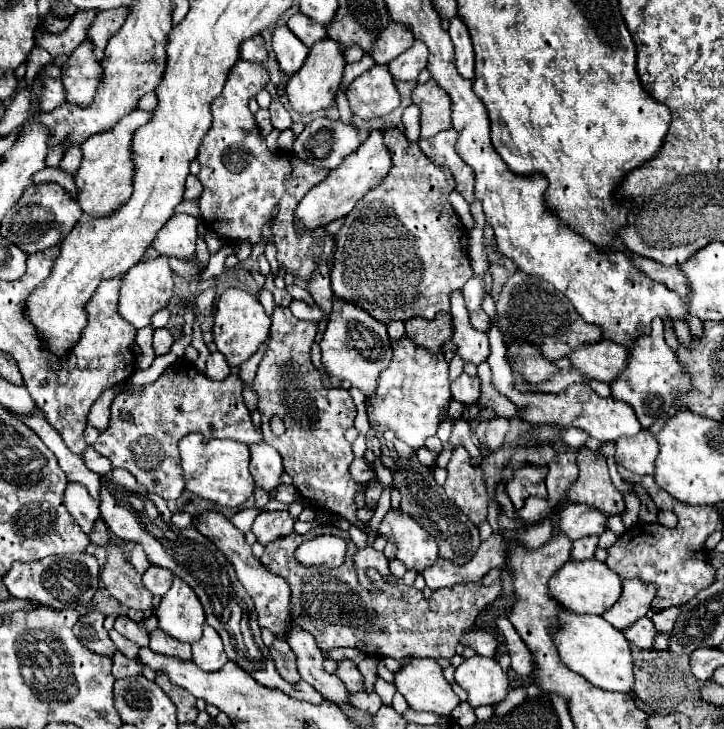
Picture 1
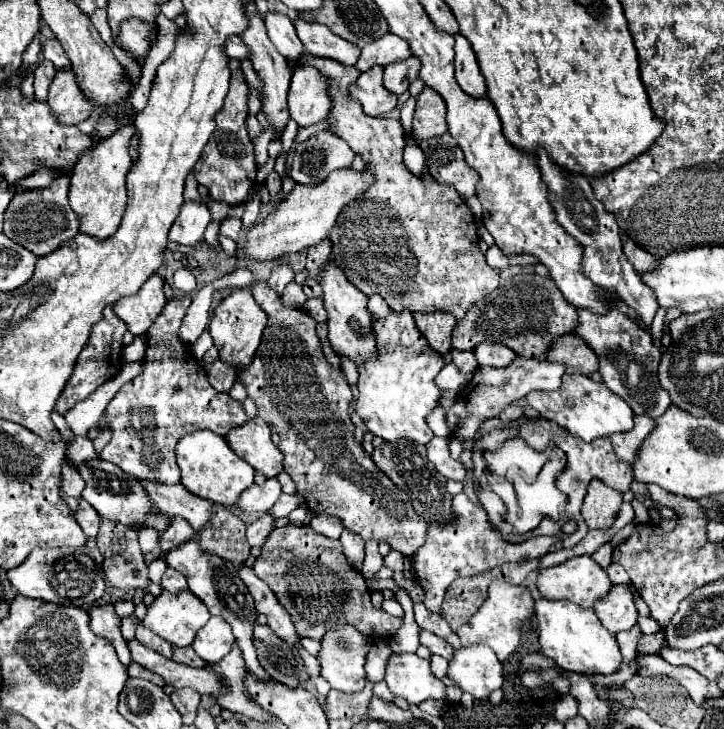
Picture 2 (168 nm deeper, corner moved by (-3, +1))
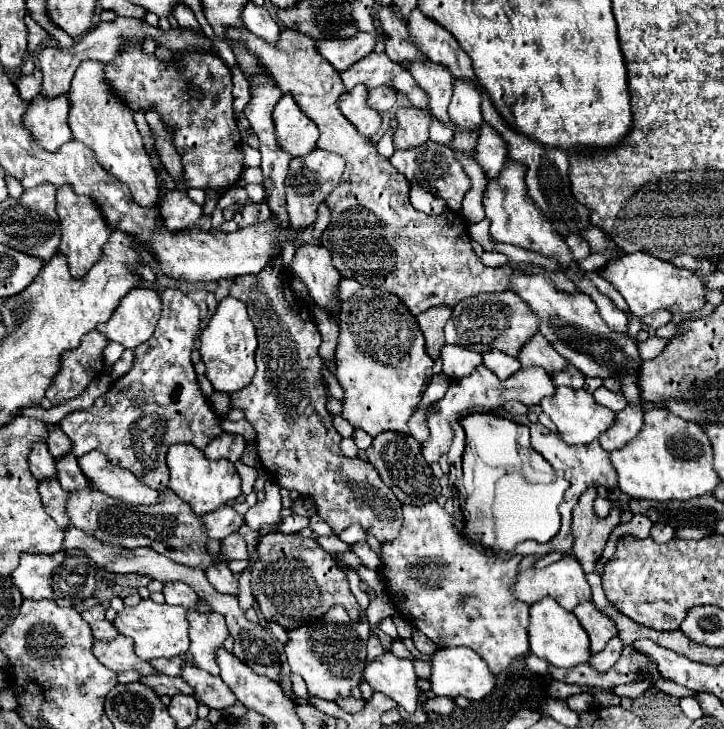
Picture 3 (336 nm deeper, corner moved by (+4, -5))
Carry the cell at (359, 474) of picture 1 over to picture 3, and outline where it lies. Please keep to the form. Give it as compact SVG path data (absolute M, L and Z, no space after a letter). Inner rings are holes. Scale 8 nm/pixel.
M381 432L373 438L373 444L367 448L367 458L379 472L381 480L393 490L401 504L423 506L441 496L439 478L433 476L431 466L421 454L421 444L413 436L403 436L397 432Z

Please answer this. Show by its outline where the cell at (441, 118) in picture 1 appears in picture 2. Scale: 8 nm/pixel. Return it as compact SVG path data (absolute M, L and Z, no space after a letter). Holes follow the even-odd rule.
M424 88L420 92L420 96L416 98L414 126L412 126L414 140L422 142L422 140L434 138L438 134L444 134L446 130L448 130L446 106L442 106L442 98L438 98L438 94L434 94L434 90Z

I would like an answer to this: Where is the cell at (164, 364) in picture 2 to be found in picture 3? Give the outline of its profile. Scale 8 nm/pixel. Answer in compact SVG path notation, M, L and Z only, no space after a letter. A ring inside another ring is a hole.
M163 290L161 300L163 300L163 312L157 322L157 328L145 344L139 344L135 348L133 368L125 376L117 378L109 388L109 392L99 396L99 400L95 400L91 408L81 412L71 412L59 422L59 428L71 438L73 454L77 458L91 450L99 450L107 456L111 464L127 468L137 478L141 478L149 488L155 490L163 490L169 480L169 468L165 464L165 454L169 446L185 442L203 450L213 438L223 434L221 416L213 412L209 400L201 394L201 388L197 384L197 374L191 362L193 338L201 322L199 306L181 290Z

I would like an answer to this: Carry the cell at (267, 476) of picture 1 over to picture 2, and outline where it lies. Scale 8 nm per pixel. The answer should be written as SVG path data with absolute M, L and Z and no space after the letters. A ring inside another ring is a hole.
M262 418L230 430L226 442L230 442L230 448L254 470L260 470L270 478L282 472L282 452L272 444L270 428Z

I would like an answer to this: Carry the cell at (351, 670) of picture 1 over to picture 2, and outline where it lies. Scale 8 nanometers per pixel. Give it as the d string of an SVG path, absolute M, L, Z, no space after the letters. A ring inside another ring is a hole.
M346 624L336 630L328 630L324 638L320 640L320 676L330 682L334 690L340 692L360 692L366 684L366 674L364 674L364 660L366 654L372 646L372 638L366 638L366 634L358 632L354 626Z

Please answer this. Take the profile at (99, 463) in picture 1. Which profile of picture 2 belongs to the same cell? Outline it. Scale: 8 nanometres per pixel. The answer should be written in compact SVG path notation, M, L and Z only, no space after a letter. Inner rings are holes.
M76 436L72 442L68 442L66 456L68 456L68 460L70 460L74 466L78 466L78 464L82 464L82 462L86 462L86 460L90 460L90 458L96 458L92 442L90 442L88 438L84 438L84 436Z

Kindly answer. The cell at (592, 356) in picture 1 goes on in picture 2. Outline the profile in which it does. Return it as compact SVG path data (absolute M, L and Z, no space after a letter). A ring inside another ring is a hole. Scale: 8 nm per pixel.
M572 334L560 336L550 344L550 350L546 354L548 362L560 362L566 366L566 374L590 374L598 370L598 360L594 358L594 352L580 342L580 338L574 338Z

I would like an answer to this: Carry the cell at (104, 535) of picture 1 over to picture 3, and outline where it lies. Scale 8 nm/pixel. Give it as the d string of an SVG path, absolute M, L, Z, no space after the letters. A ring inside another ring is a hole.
M51 480L47 484L39 484L39 494L41 494L41 500L43 500L43 506L45 506L47 514L51 514L51 518L63 530L69 528L71 520L67 516L67 492L63 492L59 482Z

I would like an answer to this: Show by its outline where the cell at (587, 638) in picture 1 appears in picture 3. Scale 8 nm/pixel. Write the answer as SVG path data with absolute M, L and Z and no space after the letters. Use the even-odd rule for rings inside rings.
M543 598L529 608L529 646L531 652L539 658L547 660L549 664L557 668L575 668L577 664L589 664L593 652L589 648L589 636L579 624L577 616L573 612L565 612L555 600Z

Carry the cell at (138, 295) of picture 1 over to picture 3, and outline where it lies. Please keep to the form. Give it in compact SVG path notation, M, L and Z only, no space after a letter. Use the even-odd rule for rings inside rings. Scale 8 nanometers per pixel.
M133 288L119 302L119 308L113 312L111 320L101 324L99 332L103 332L109 340L123 344L125 348L137 348L153 334L159 312L159 292L149 288Z

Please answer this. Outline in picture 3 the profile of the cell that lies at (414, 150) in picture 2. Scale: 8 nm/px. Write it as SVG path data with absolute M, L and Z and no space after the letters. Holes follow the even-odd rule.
M411 184L411 204L425 214L441 214L443 210L447 210L447 204L439 198L435 198L431 192L427 192L427 188L419 186L419 184Z

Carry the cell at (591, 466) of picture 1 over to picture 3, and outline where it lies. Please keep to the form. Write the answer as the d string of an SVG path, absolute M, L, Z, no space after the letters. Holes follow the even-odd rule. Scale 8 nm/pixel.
M589 488L573 510L573 556L581 562L585 572L593 570L593 564L601 556L609 532L619 524L621 516L621 508L611 508L607 518L599 518L593 510L597 496L597 490Z

